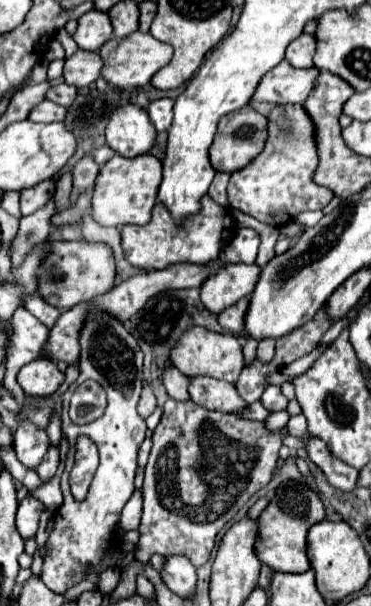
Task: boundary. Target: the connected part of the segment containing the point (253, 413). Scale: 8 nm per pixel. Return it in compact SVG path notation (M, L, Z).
M261 401L251 403L251 405L247 407L247 411L243 411L243 417L247 417L247 419L255 419L255 421L265 421L269 415L271 415L271 411L267 411L267 409L263 407Z

